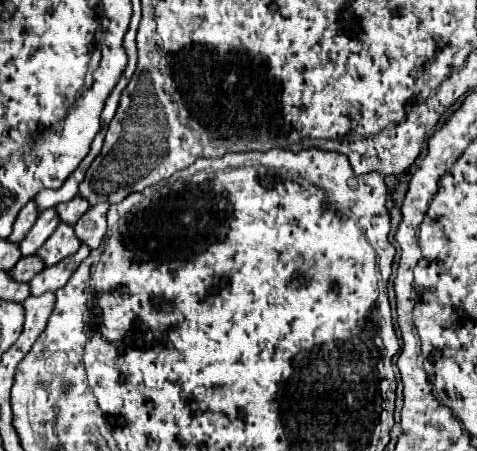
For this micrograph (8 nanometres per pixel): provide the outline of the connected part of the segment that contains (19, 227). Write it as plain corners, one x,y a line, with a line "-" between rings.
32,201
32,203
28,203
28,207
24,207
24,211
20,211
20,215
16,217
16,221
14,221
14,225
12,225
12,235
8,237
8,241
10,241
10,243
20,243
20,241
26,237
26,233
32,229
36,217
38,217
38,211
36,211
36,205
34,205
34,201

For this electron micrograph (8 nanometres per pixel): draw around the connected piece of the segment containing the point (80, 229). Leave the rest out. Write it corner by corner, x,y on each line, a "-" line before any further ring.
100,203
96,207
90,207
80,221
74,227
74,235
88,245
90,249
96,249
102,243
102,237
106,233
106,211
108,211
108,203

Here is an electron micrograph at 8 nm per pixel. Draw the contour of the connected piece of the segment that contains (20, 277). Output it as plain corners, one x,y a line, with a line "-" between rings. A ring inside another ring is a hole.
24,257
20,259
12,271
8,271
8,275
18,281
18,283
28,283
36,273
40,273
44,269
44,263
40,263
40,257

